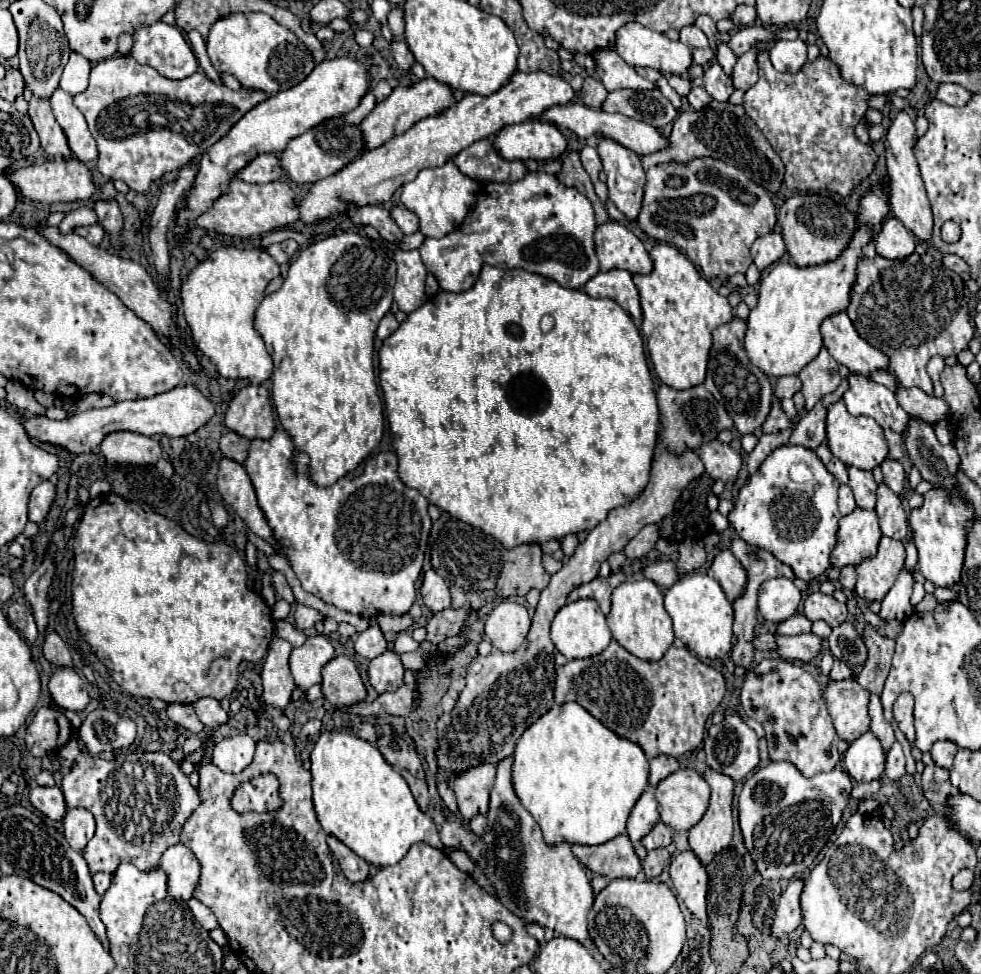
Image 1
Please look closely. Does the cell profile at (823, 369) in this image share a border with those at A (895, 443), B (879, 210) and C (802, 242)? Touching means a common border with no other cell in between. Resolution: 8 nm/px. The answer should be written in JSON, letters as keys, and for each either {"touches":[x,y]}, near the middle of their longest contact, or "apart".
{"A":"apart","B":{"touches":[810,361]},"C":"apart"}

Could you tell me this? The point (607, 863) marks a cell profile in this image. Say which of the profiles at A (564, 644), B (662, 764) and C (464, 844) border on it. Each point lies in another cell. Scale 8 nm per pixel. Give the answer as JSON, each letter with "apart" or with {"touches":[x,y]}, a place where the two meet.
{"A":"apart","B":"apart","C":{"touches":[578,859]}}

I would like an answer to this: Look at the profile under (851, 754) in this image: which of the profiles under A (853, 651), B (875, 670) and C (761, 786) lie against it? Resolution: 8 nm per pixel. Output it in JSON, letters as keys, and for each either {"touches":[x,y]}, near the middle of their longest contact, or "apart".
{"A":"apart","B":"apart","C":{"touches":[847,773]}}

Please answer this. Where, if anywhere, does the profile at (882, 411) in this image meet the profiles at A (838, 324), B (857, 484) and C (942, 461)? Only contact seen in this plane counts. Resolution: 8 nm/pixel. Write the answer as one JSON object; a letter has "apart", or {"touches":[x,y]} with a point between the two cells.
{"A":{"touches":[859,374]},"B":"apart","C":{"touches":[907,424]}}

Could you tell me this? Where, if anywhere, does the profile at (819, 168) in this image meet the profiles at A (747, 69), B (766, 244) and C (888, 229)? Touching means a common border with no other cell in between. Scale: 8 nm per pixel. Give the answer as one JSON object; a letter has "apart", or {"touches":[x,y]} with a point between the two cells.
{"A":{"touches":[757,72]},"B":"apart","C":"apart"}

